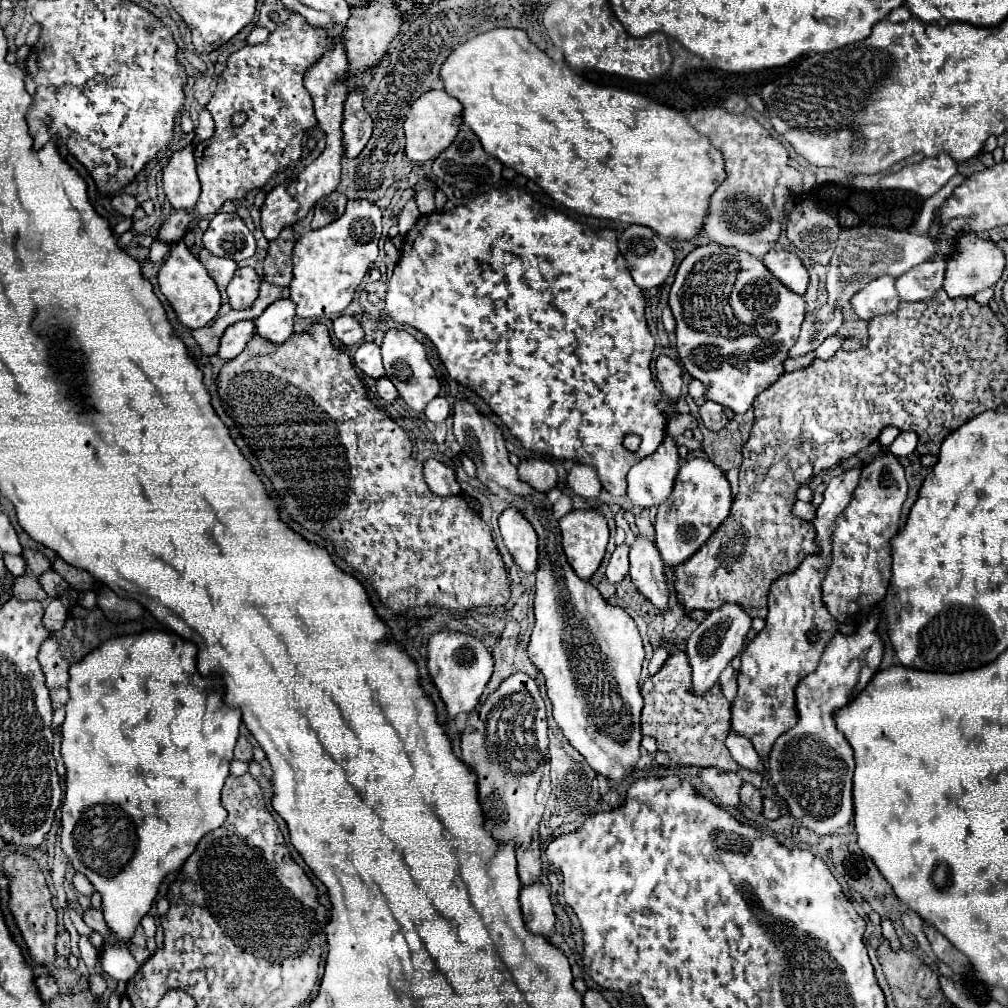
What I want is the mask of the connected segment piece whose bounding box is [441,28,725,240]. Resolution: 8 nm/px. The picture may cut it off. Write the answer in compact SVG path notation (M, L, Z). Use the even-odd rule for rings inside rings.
M497 28L491 32L479 34L477 38L459 46L441 66L441 78L445 82L445 90L463 104L463 122L469 128L473 128L473 132L479 136L485 152L497 156L505 166L509 166L515 172L537 182L553 200L567 206L569 210L575 210L577 214L583 214L583 216L601 218L601 220L641 224L641 226L655 230L659 236L665 236L671 240L693 240L703 230L705 216L709 210L709 198L719 188L719 184L725 180L725 166L721 160L721 152L709 142L709 138L705 138L703 134L693 130L693 126L689 124L683 112L673 110L665 104L659 104L647 96L641 96L641 94L635 94L629 90L591 84L585 78L581 78L579 74L575 74L569 66L553 64L553 60L545 52L539 52L539 48L535 48L529 42L529 38L523 30L513 30L513 28Z

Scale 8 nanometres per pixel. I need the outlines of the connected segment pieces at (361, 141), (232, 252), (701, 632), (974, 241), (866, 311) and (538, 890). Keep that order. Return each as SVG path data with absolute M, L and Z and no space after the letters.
M351 92L343 112L343 148L347 158L355 158L373 132L373 120L363 108L363 94Z
M215 214L207 232L203 234L203 246L221 258L235 262L247 260L255 254L255 238L247 224L237 214Z
M723 604L721 608L709 612L709 616L699 624L699 628L685 642L685 652L693 668L693 690L701 696L719 680L725 666L741 654L745 636L751 630L751 616L739 604Z
M959 232L955 240L953 258L947 260L943 290L951 298L971 298L985 288L993 288L1001 278L1003 270L1005 270L1005 254L995 242L979 238L975 232Z
M885 274L869 282L851 298L853 310L863 320L871 320L879 314L889 314L895 310L895 278Z
M541 882L521 888L521 910L525 924L533 934L549 936L555 924L555 914L549 900L549 892Z

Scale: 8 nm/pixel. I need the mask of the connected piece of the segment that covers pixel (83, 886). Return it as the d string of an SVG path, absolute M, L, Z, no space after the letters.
M76 873L72 881L75 888L83 895L91 896L95 892L91 882L85 875L81 873Z

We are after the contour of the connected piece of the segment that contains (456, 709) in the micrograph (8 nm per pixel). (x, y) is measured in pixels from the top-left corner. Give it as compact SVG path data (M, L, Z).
M437 632L429 638L429 656L427 656L427 668L431 674L433 684L437 686L445 706L447 714L455 718L461 712L471 712L483 688L487 686L491 674L493 674L493 656L485 648L485 644L471 634L465 632Z

